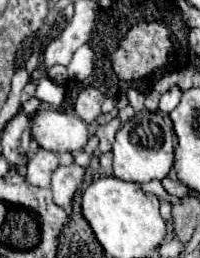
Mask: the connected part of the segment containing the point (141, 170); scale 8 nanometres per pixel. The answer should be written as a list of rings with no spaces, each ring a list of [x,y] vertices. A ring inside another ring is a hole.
[[[139,113],[139,121],[149,121],[153,125],[157,125],[159,133],[153,139],[139,139],[137,143],[133,143],[131,133],[137,127],[137,121],[129,121],[125,127],[121,127],[115,135],[115,143],[113,143],[113,171],[115,177],[123,179],[123,181],[135,181],[135,183],[145,183],[151,179],[163,179],[169,175],[171,167],[173,167],[173,157],[175,157],[175,135],[173,135],[173,123],[169,117],[157,115],[157,113]]]

